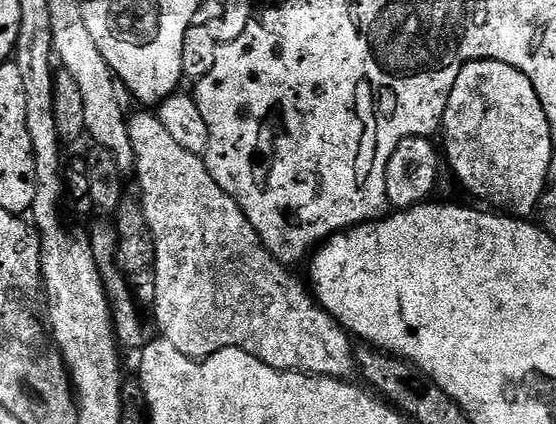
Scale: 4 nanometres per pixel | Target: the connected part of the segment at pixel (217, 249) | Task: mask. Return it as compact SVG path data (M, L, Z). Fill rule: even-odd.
M142 111L146 113L135 112L130 118L130 138L134 148L134 163L136 174L138 173L138 185L142 188L142 205L146 208L144 212L144 221L151 233L154 235L154 246L156 255L154 256L154 300L152 308L158 316L158 321L162 324L161 336L165 340L176 343L176 347L184 355L201 359L211 357L225 349L243 349L248 351L253 357L259 357L268 367L281 369L283 371L297 371L300 373L309 373L315 377L336 377L339 379L353 378L356 373L355 342L351 334L346 332L340 322L319 304L317 297L308 288L307 282L302 281L294 274L283 262L280 262L266 250L262 244L262 237L256 231L256 227L248 219L245 210L238 205L237 199L210 174L210 168L206 165L205 160L199 154L188 151L180 147L180 143L170 134L168 127L153 112Z

